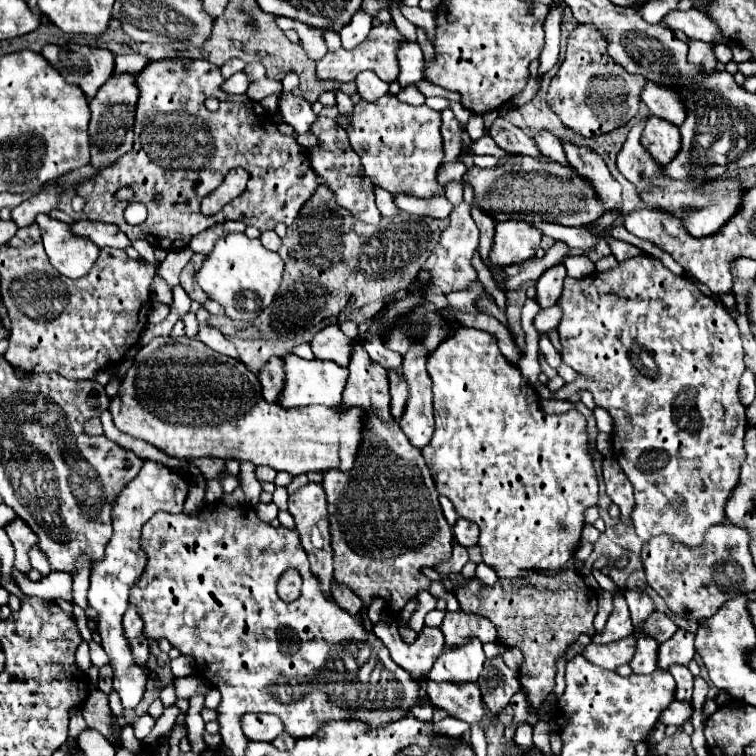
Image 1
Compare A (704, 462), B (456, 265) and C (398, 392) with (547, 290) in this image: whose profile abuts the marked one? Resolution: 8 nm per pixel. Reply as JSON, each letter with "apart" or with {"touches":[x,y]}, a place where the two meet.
{"A":{"touches":[561,291]},"B":"apart","C":"apart"}

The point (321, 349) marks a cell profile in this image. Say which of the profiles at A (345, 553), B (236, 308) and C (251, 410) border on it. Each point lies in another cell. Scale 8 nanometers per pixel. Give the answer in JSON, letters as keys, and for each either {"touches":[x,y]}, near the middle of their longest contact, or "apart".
{"A":{"touches":[350,354]},"B":"apart","C":"apart"}

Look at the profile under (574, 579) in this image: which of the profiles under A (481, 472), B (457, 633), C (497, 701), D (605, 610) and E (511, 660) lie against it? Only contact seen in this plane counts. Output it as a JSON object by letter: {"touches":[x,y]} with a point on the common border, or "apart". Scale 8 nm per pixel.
{"A":{"touches":[521,573]},"B":{"touches":[484,617]},"C":{"touches":[504,643]},"D":{"touches":[595,616]},"E":{"touches":[522,653]}}

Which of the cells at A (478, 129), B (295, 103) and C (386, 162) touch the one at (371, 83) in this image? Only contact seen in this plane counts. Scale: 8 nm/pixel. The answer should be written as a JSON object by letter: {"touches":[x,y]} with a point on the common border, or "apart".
{"A":"apart","B":"apart","C":{"touches":[375,99]}}

